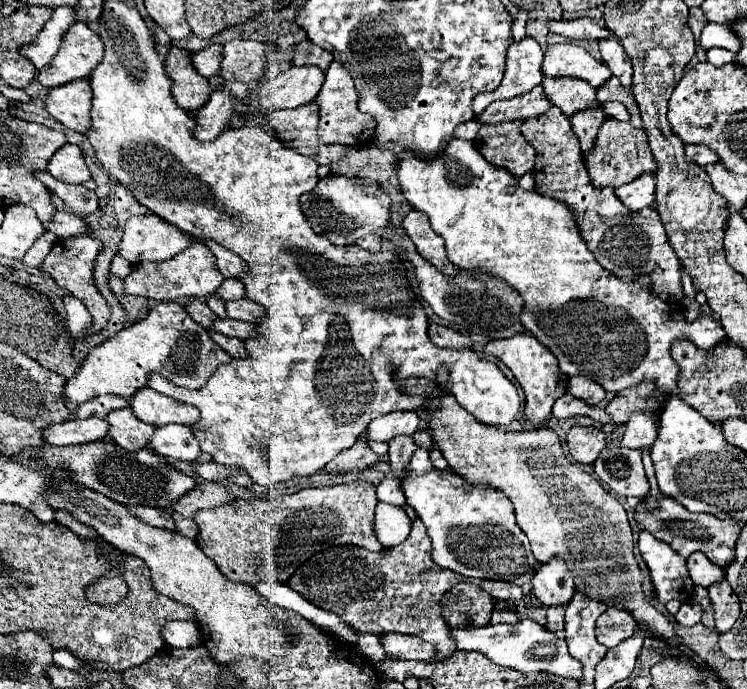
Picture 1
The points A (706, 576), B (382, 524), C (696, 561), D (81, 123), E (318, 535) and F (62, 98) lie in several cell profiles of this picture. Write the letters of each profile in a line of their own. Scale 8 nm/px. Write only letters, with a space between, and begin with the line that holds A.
A C
B
D F
E

